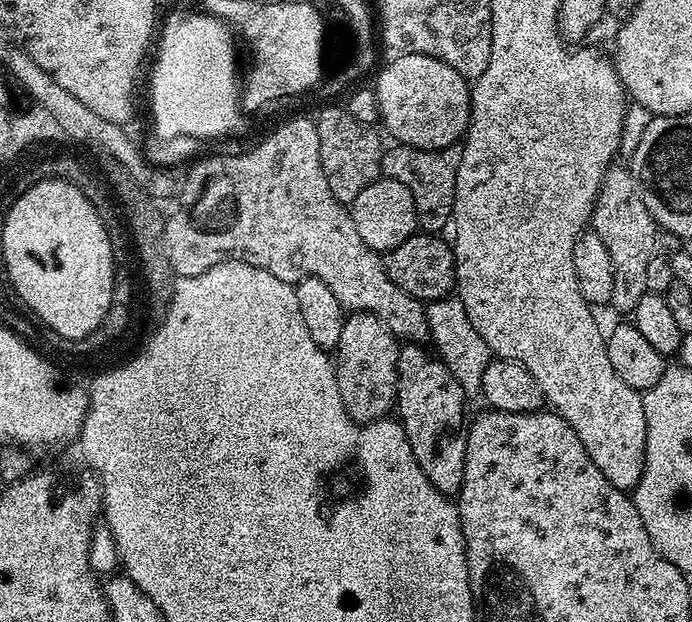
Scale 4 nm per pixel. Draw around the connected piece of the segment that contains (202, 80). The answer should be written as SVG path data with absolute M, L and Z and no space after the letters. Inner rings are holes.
M200 10L174 12L163 21L150 74L150 120L158 120L160 136L184 134L207 140L247 130L249 117L238 99L234 78L234 42L229 25Z

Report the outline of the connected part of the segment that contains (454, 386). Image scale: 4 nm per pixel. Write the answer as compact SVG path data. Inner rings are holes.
M405 343L398 354L396 367L395 411L400 425L410 442L410 450L426 478L437 490L452 498L457 495L464 477L466 462L466 419L464 420L466 393L458 386L458 378L427 347Z

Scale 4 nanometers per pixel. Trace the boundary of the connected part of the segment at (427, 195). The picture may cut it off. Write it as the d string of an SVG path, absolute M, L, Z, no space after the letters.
M393 143L380 161L381 173L389 180L402 182L414 198L417 225L425 233L440 234L449 227L456 193L456 171L460 165L460 148L415 148L409 144Z

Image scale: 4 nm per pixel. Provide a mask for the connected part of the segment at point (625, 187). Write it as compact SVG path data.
M609 167L604 176L603 186L596 196L590 228L598 234L598 238L602 238L614 268L614 294L610 301L611 307L632 314L635 313L644 293L648 291L646 266L650 266L650 258L658 252L656 248L658 225L640 197L639 185L631 171L627 167L616 167Z

